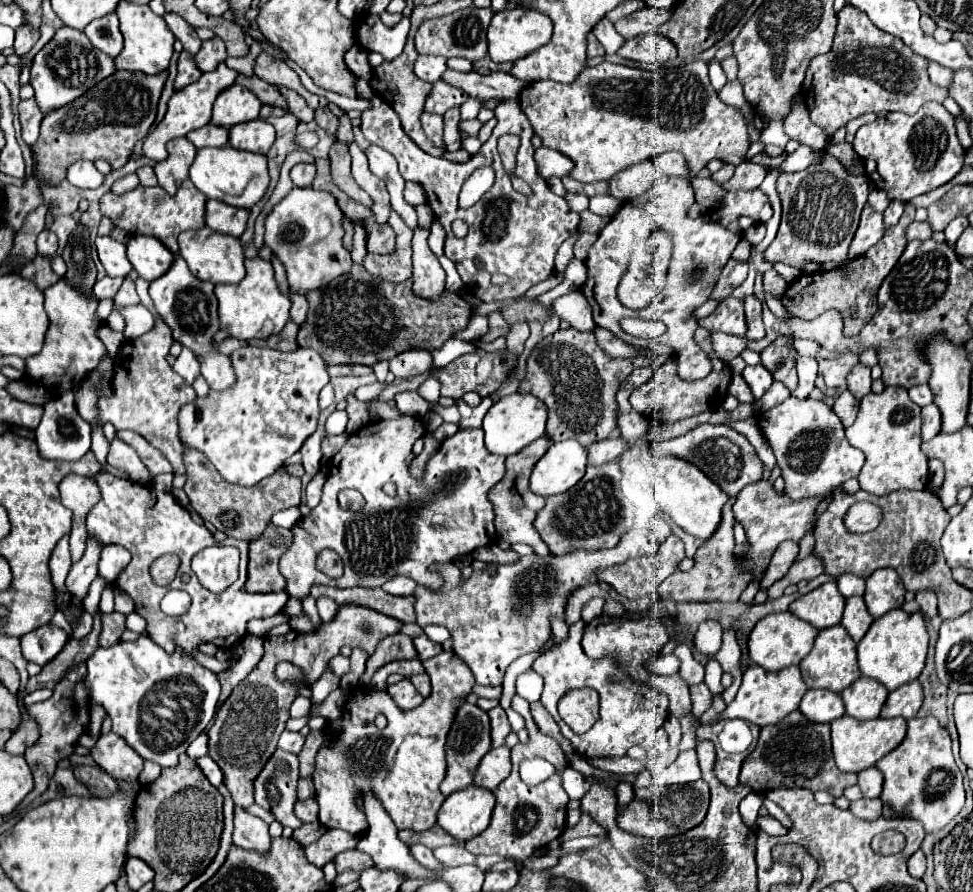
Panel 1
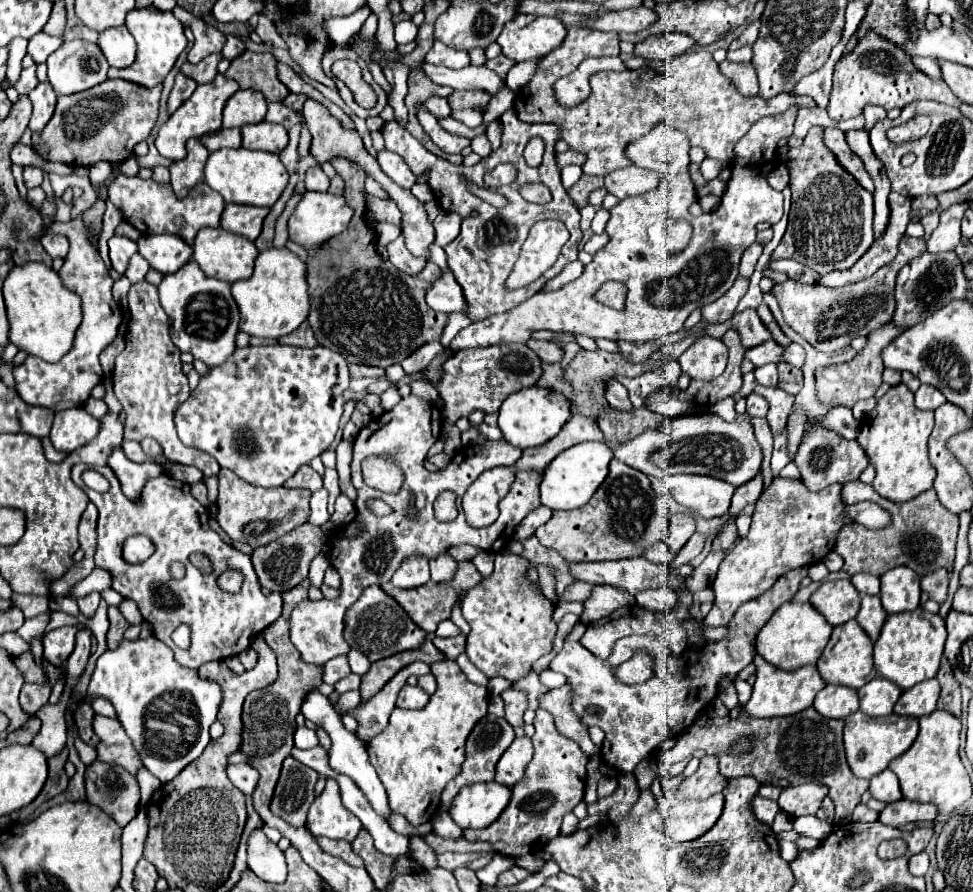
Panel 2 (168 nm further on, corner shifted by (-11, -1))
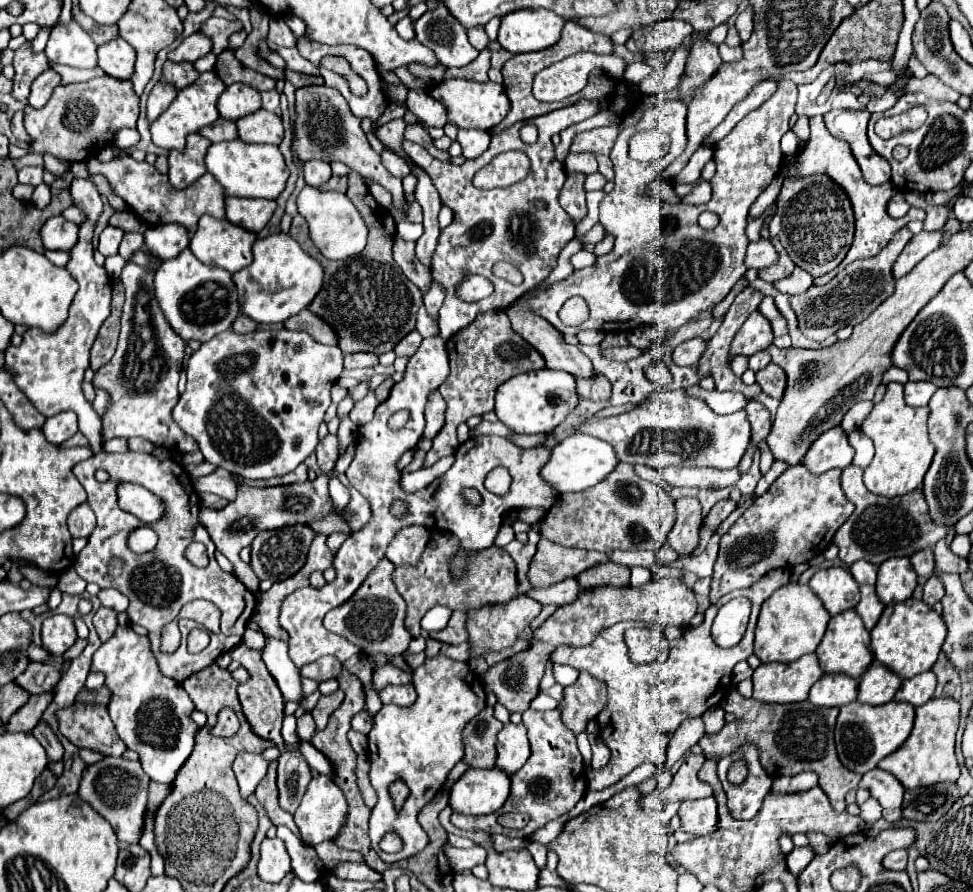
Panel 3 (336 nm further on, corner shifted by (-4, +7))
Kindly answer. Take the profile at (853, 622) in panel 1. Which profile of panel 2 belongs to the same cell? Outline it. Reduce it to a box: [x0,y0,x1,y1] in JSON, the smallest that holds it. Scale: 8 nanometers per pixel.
[856,596,886,642]

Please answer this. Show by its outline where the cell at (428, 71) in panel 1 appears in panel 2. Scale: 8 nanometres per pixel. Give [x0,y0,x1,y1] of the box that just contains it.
[426,42,468,68]

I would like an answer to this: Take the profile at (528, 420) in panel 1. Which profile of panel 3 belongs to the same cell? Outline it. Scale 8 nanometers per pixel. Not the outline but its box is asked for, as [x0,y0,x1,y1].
[495,368,579,434]

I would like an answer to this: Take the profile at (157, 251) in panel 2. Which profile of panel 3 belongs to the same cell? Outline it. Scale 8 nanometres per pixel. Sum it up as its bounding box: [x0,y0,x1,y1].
[143,224,189,260]

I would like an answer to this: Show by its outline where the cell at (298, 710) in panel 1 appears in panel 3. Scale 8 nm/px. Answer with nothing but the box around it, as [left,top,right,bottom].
[282,715,300,745]

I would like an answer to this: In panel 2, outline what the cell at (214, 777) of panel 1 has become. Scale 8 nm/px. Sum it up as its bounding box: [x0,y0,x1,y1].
[226,764,258,794]

